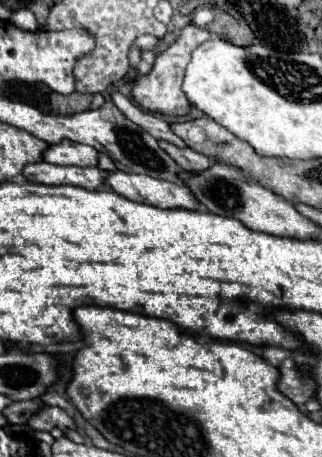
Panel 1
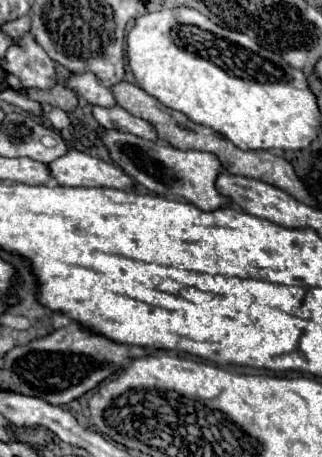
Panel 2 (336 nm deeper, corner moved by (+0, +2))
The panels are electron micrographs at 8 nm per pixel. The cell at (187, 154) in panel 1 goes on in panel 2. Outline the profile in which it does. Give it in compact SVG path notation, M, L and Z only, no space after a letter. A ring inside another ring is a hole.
M96 105L96 107L92 107L92 115L104 129L128 131L136 137L142 137L142 139L148 139L148 141L158 141L156 131L148 121L130 115L126 109L118 107L118 105L114 105L114 107L98 107Z

